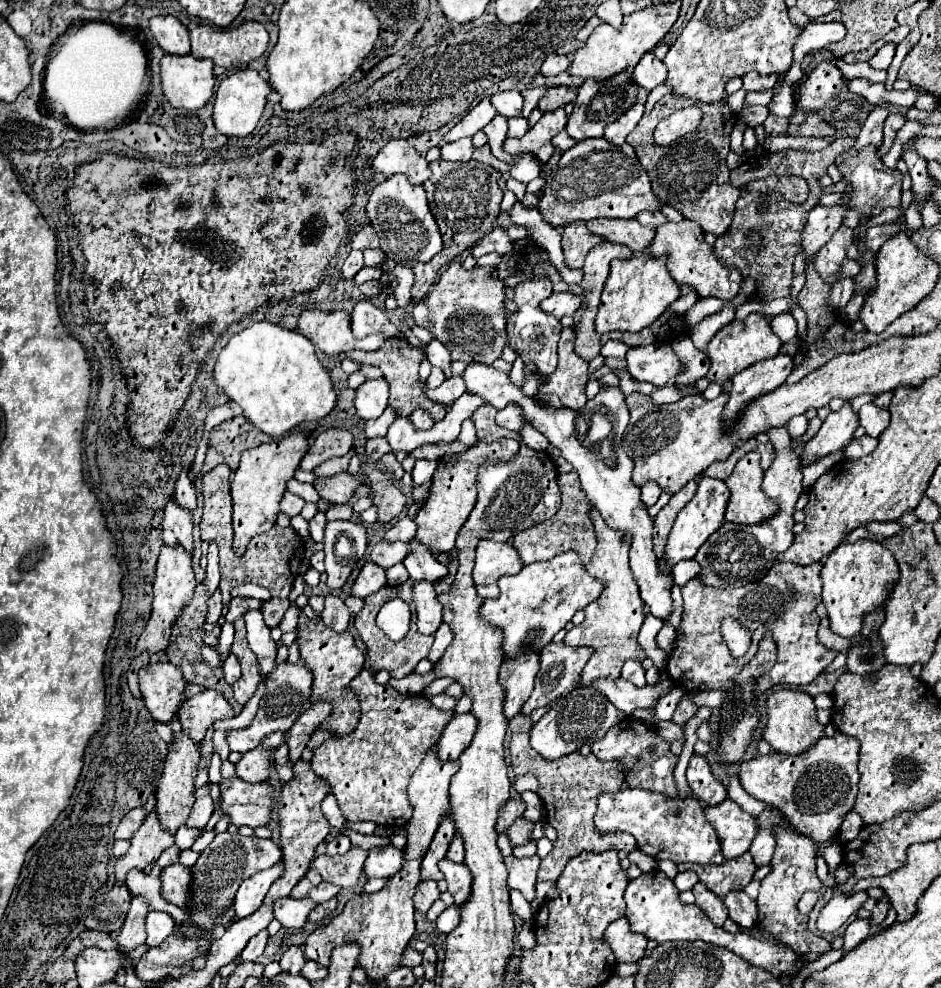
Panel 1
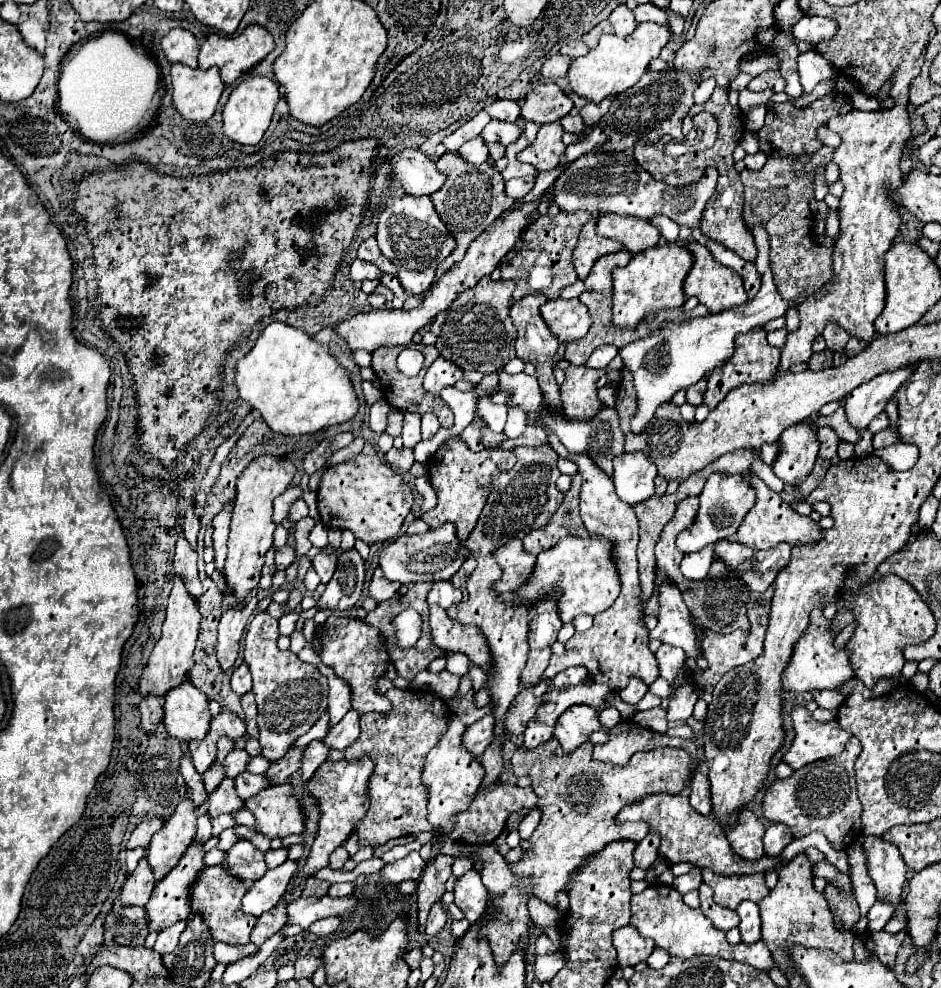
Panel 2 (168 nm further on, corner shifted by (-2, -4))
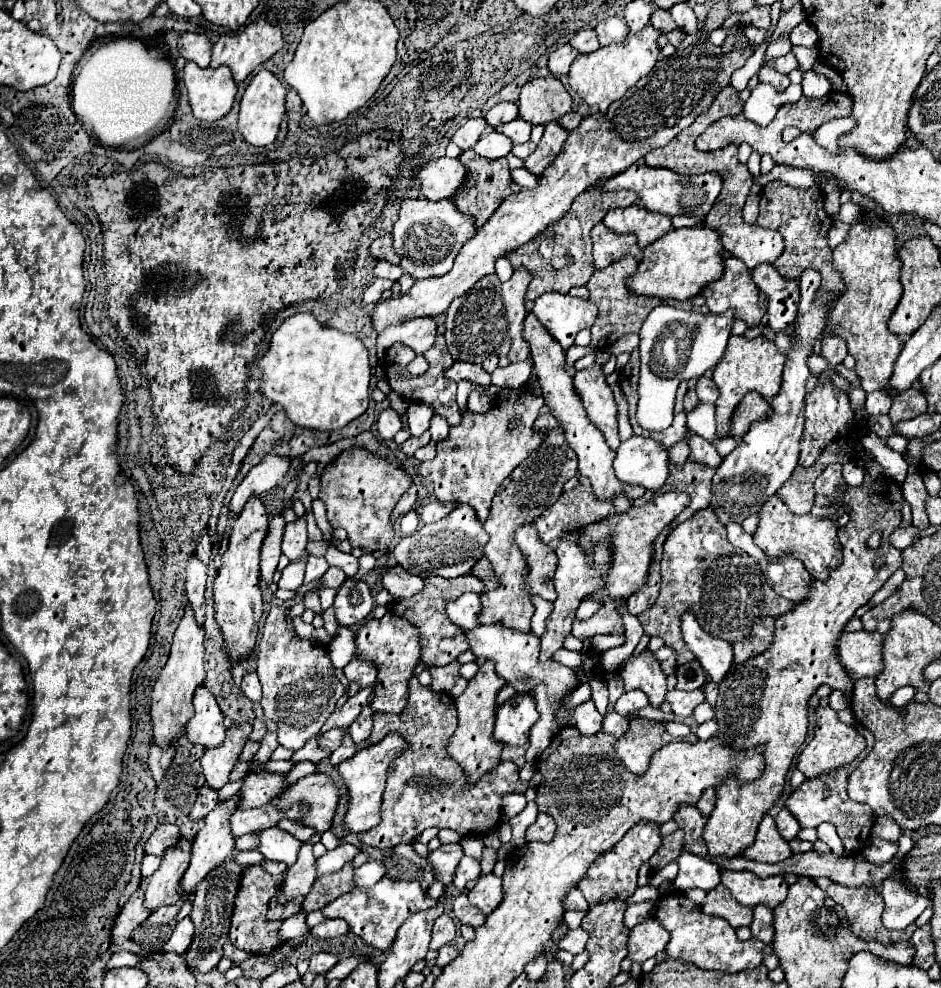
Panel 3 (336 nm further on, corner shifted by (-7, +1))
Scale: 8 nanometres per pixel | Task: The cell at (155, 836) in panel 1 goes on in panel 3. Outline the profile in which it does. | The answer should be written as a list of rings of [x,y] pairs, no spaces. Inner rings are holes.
[[[139,886],[131,898],[125,902],[125,906],[121,908],[121,914],[115,918],[115,926],[113,926],[113,940],[117,938],[131,938],[133,928],[137,928],[137,924],[141,924],[145,918],[149,916],[149,910],[145,908],[145,894],[143,894],[143,886]]]

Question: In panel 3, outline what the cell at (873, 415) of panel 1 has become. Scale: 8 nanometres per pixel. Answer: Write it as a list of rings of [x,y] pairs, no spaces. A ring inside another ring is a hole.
[[[871,392],[871,394],[867,394],[865,410],[867,410],[871,416],[887,414],[889,408],[891,408],[891,400],[889,400],[887,396],[883,396],[883,392]]]

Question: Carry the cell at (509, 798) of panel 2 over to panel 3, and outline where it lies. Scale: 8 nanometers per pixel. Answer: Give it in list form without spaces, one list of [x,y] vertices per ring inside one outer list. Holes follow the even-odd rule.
[[[411,676],[409,680],[409,700],[403,710],[403,714],[373,714],[373,732],[369,736],[369,742],[379,742],[385,734],[397,732],[403,736],[403,740],[409,744],[387,768],[387,786],[381,800],[381,822],[367,830],[361,840],[367,846],[375,848],[393,848],[401,842],[411,842],[417,834],[421,834],[425,828],[451,828],[459,836],[487,836],[499,830],[501,826],[501,802],[505,794],[525,794],[529,788],[527,782],[521,782],[519,768],[513,762],[501,762],[497,768],[487,772],[477,784],[465,784],[465,778],[461,776],[461,768],[453,764],[453,760],[447,758],[447,742],[451,734],[457,728],[457,712],[455,712],[455,700],[447,692],[433,692],[431,688],[425,688],[419,684],[417,676]]]

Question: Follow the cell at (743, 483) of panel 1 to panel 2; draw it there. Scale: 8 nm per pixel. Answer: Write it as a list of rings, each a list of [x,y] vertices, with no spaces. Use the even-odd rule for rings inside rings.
[[[748,475],[748,481],[756,489],[756,505],[744,517],[744,523],[738,529],[738,543],[748,545],[752,549],[772,549],[778,543],[790,543],[792,547],[798,545],[816,545],[822,537],[822,527],[814,523],[810,517],[798,515],[790,505],[784,505],[778,493],[774,493],[764,481],[754,475]]]

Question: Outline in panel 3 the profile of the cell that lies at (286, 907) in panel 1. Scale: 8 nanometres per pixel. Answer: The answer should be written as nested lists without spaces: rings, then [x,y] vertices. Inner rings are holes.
[[[381,878],[373,888],[353,888],[351,892],[335,898],[333,902],[325,904],[321,910],[325,918],[345,918],[345,922],[351,926],[351,930],[361,934],[361,938],[379,948],[379,950],[389,950],[389,946],[395,940],[397,928],[403,924],[403,920],[419,910],[433,908],[435,900],[427,896],[427,892],[421,890],[419,882],[405,882],[405,880],[391,880],[391,878]]]

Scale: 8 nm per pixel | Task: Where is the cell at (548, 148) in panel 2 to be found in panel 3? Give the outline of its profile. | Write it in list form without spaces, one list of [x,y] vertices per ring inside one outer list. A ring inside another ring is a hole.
[[[549,122],[545,124],[545,132],[541,142],[537,144],[535,152],[527,156],[525,160],[525,168],[533,174],[541,174],[549,164],[553,164],[553,160],[561,154],[561,148],[567,140],[569,132],[559,124],[559,122]]]

